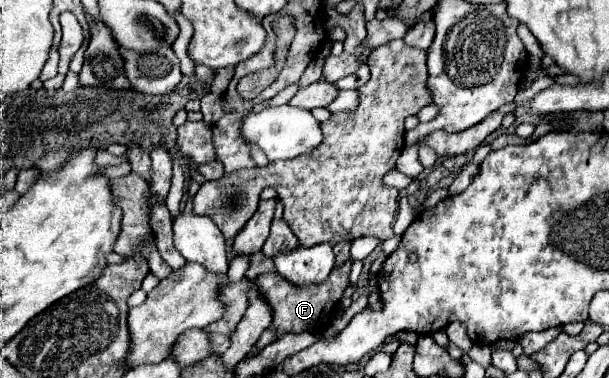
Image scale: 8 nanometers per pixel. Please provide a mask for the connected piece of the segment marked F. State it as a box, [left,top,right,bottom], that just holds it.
[254,260,352,336]

